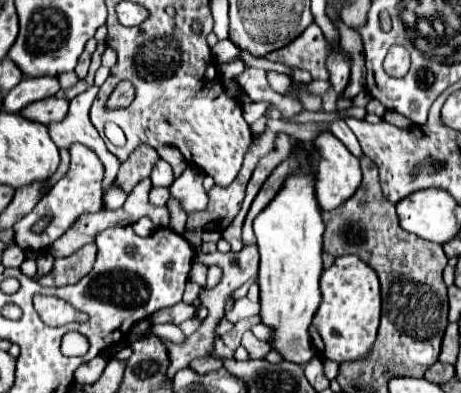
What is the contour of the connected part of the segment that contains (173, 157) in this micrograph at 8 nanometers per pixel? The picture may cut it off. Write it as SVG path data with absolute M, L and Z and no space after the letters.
M161 145L161 147L157 147L157 153L159 153L159 157L163 157L173 167L175 177L179 177L183 173L183 169L187 167L187 161L185 161L185 157L181 155L181 151L177 147Z

